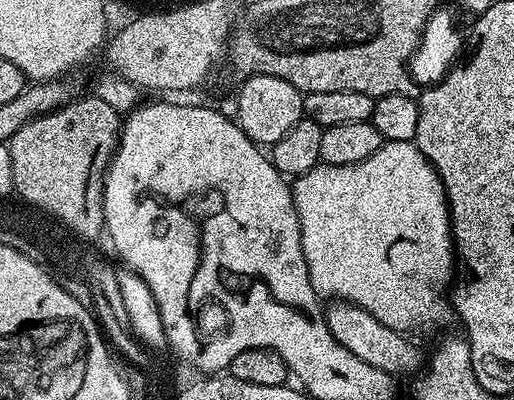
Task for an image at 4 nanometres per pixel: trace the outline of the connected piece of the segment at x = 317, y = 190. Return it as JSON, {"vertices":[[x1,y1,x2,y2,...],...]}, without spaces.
{"vertices":[[393,141,384,142,373,153,373,157,365,157,365,161,357,161,353,165,329,165,322,164,309,173,298,176,293,183,293,194,295,196,295,208,299,218,299,228,303,230,303,257,307,262,307,272,311,278,313,289,320,297,334,297,344,303,351,303,354,307,359,307,362,311,373,313,381,325,391,327,400,333,411,333,414,327,431,327,434,323,439,323,449,315,449,288,453,283,453,276,457,271,457,256,455,254,455,240,451,238,451,217,449,214,449,204,447,194,443,188,443,183,439,179,439,173,434,165,421,153,421,149,416,147,414,142]]}

